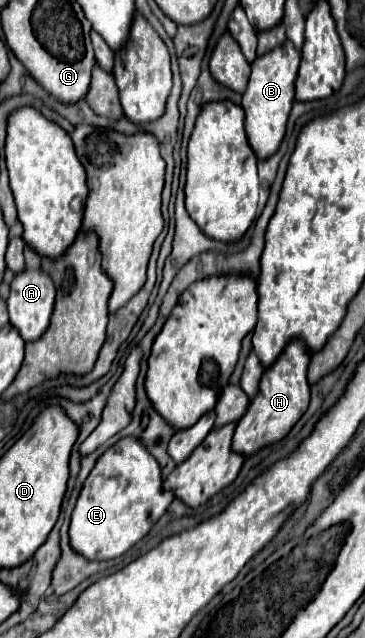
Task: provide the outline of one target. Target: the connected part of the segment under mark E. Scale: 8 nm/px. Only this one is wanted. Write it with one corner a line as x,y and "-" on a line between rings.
133,436
121,438
119,442
115,442
111,448
107,448
97,458
95,468
91,470
91,474
87,476
87,480
81,488
81,494
73,508
71,526
69,526
71,546
75,550
79,550
79,554
83,554
85,558
91,558
91,560
117,558
151,530
151,526
165,514
165,510
173,498
175,496
171,494
171,490
163,490
161,468
157,464
157,460
149,454
149,450
143,446
143,442

